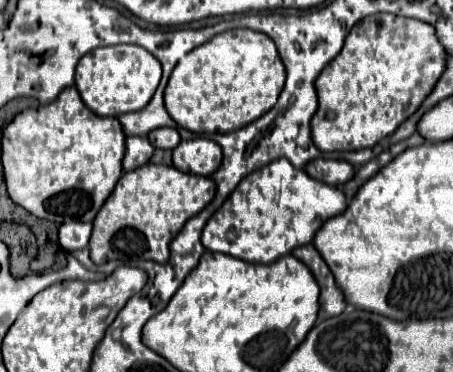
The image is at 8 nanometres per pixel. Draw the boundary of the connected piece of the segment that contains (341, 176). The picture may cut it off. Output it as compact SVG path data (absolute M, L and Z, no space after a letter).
M314 159L314 161L306 163L304 171L312 179L318 179L318 181L334 185L334 187L340 187L354 177L354 167L350 163L334 161L334 159Z

